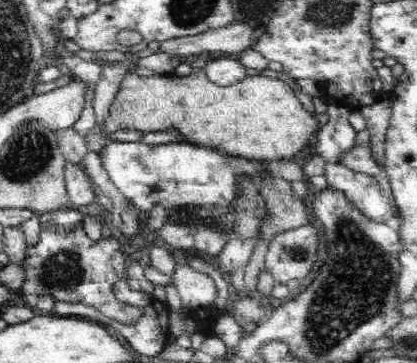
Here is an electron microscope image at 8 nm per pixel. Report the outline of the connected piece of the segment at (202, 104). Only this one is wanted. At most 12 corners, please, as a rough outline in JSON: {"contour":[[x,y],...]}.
{"contour":[[127,72],[102,132],[177,128],[232,157],[294,158],[321,126],[289,83]]}

